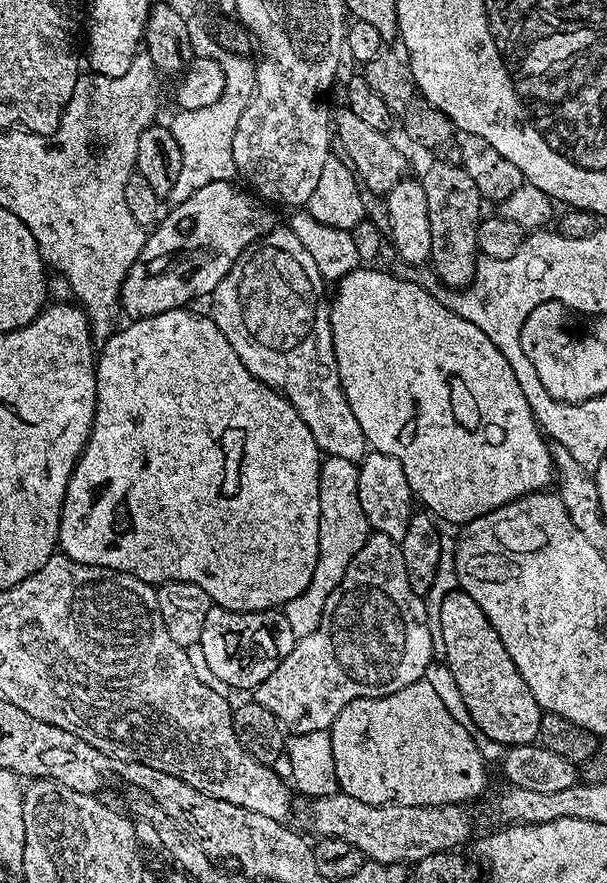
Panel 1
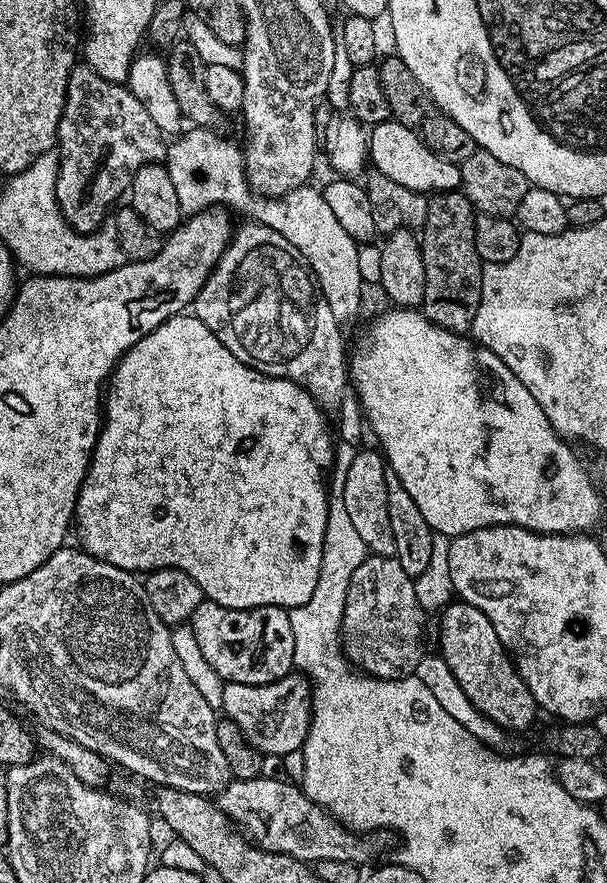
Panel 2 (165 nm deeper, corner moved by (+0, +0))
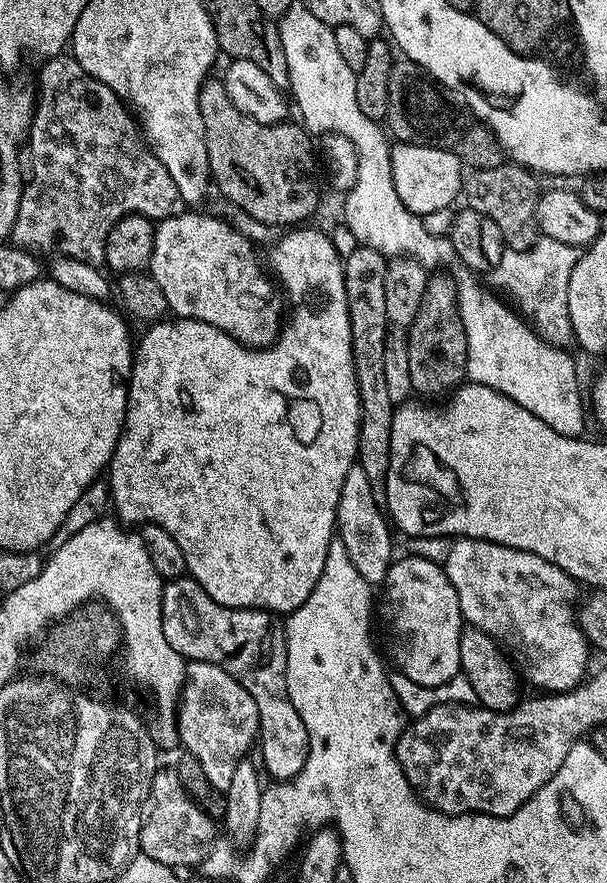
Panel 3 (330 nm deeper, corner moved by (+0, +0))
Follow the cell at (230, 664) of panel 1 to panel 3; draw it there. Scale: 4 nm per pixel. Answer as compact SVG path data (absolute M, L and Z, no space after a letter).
M185 574L169 579L164 585L162 594L162 634L166 634L166 642L185 661L201 660L210 662L226 674L230 674L254 698L254 706L258 706L258 749L263 771L272 775L273 781L294 779L306 766L308 757L308 735L302 718L298 718L298 710L294 710L294 702L288 697L286 686L286 642L284 630L273 613L258 608L227 608L210 598L206 590L202 590L200 581L193 580L191 575Z

